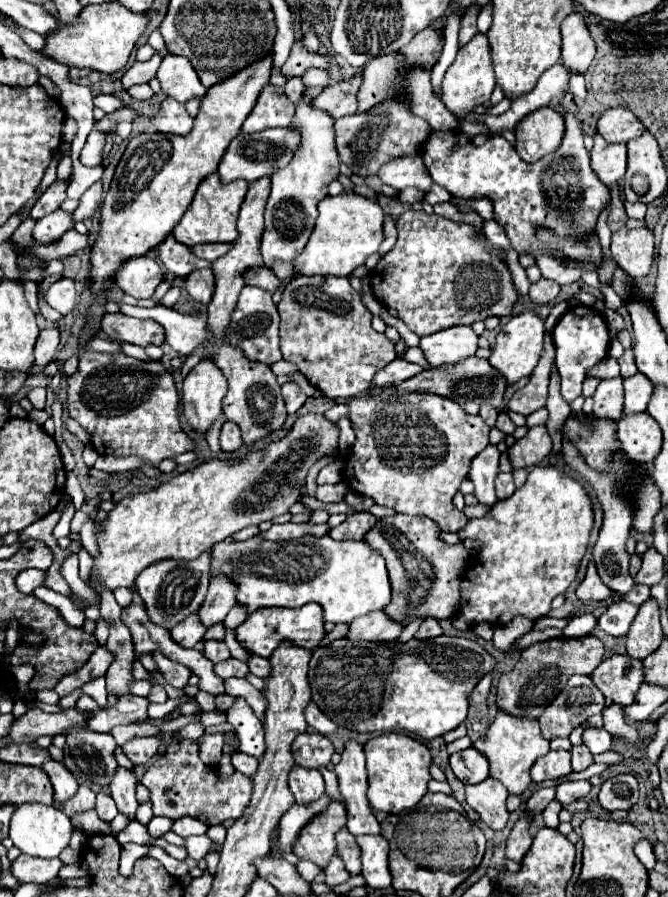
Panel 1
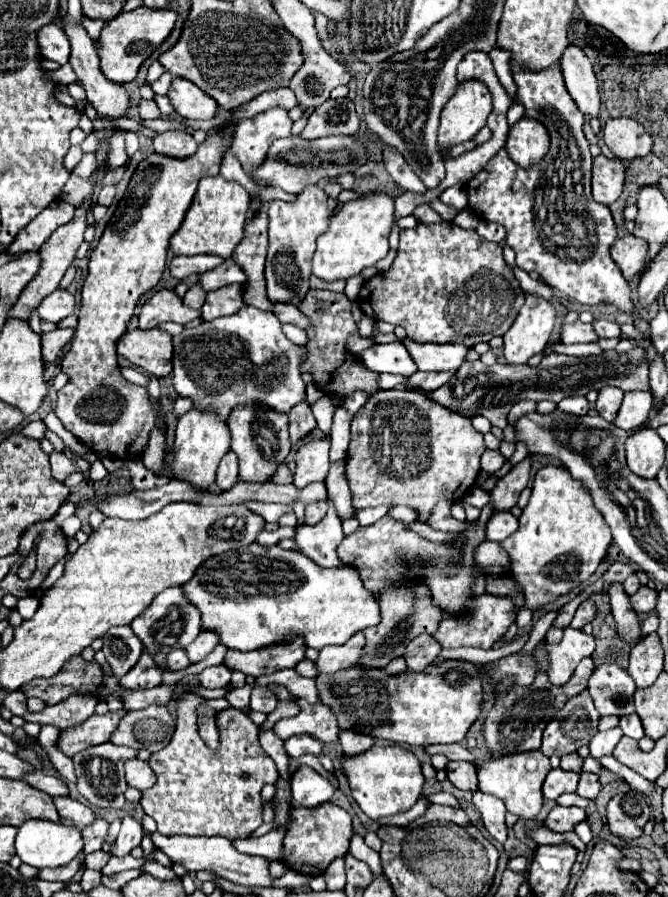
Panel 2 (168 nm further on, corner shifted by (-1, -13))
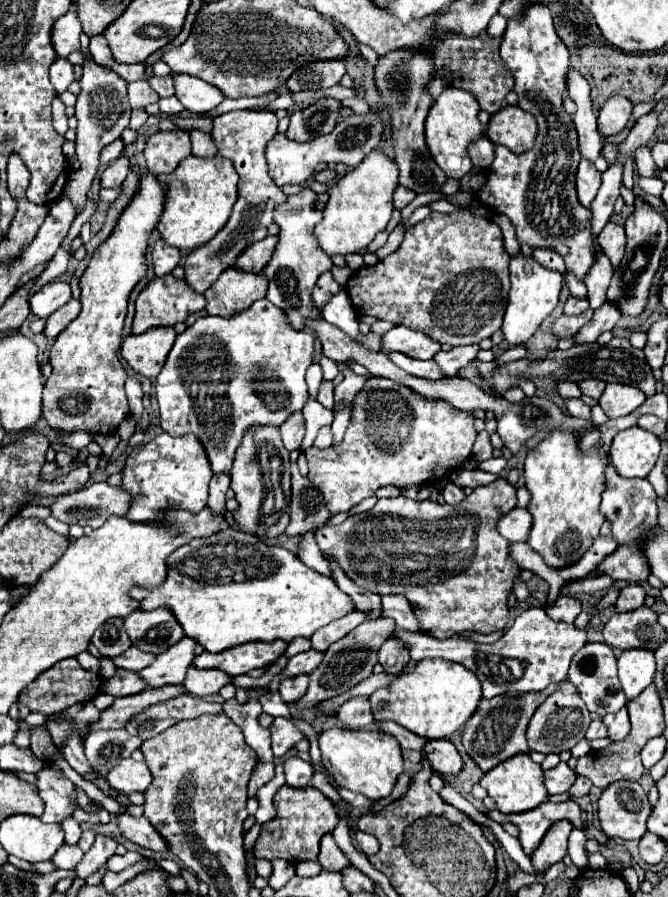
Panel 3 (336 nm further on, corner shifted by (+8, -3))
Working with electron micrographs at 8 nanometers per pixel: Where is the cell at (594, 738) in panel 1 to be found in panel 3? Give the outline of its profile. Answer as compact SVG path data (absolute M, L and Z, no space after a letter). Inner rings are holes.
M593 719L591 725L589 725L589 729L587 729L585 739L591 741L591 739L599 739L599 737L605 737L605 725L603 725L601 719Z

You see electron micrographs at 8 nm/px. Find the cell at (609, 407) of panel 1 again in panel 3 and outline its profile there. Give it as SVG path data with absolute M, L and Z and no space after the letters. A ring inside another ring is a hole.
M583 379L577 385L579 385L579 389L581 389L583 395L589 395L593 399L599 399L601 393L603 393L603 389L605 389L605 383L597 381L597 379Z

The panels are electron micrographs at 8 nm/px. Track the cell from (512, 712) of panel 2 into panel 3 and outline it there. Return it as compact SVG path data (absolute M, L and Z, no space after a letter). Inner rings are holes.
M557 685L545 689L545 693L529 693L529 695L517 695L517 697L493 697L483 699L477 707L477 713L469 719L469 725L463 729L463 747L469 753L469 757L479 765L483 773L491 771L499 763L507 761L509 757L515 757L519 753L527 753L527 741L525 741L525 729L529 719L533 717L535 709L557 689Z

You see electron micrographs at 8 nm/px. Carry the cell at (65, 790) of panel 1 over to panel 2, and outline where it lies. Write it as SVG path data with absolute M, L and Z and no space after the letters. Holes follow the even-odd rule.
M34 771L34 775L26 775L26 783L48 793L50 797L68 797L70 795L68 785L60 777L52 777L42 771Z

